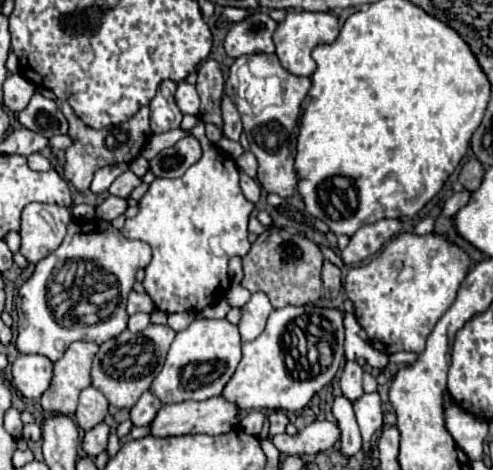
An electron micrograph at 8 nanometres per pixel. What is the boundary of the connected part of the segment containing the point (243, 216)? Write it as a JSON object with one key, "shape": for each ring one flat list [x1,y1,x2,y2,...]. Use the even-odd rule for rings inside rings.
{"shape":[[199,120,191,128,191,136,199,138,203,156,197,164,193,164,181,178,169,180,169,178,155,178,149,184,149,190,139,200,139,212,135,218,127,218,125,226,121,228,121,234,131,240,143,240,153,248,153,258,149,266,145,268,143,288,153,300,155,310,161,310,165,314,173,312,201,312,203,308,219,302,227,290,229,290,229,276,227,276,227,262,231,256,243,256,249,252,251,242,247,240,247,218,251,210,255,208,253,202,249,202,241,188,239,188,239,170,233,158,223,156,215,144,211,144,205,136,205,124],[213,236,219,236,219,254,211,252,209,240]]}

